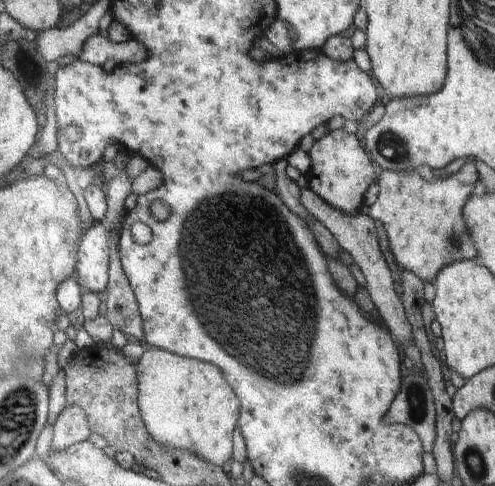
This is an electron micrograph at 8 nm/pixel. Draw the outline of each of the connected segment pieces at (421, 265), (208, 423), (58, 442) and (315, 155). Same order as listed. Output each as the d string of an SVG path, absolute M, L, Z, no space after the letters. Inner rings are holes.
M469 158L452 177L437 178L434 182L424 181L415 169L383 169L379 174L379 195L369 207L368 218L383 224L396 265L431 283L441 266L455 260L477 259L477 248L465 226L462 210L467 198L473 195L477 180L474 162Z
M151 347L137 365L138 404L153 438L166 448L183 448L223 466L231 456L231 432L239 422L240 402L224 374L207 362Z
M67 405L56 419L51 444L61 452L65 448L88 441L91 433L85 410L81 410L81 406Z
M342 129L324 132L306 153L311 160L307 173L308 188L329 206L344 214L356 214L357 206L362 204L366 188L375 183L375 174L354 134L347 134Z

